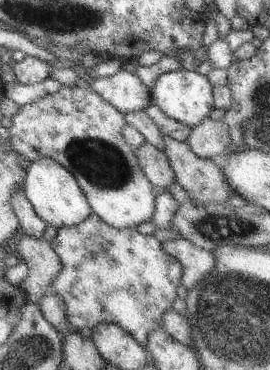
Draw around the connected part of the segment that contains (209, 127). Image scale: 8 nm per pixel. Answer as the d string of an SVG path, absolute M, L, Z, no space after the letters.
M208 116L192 128L187 143L196 155L206 159L226 154L230 145L228 123L224 119L214 120Z

